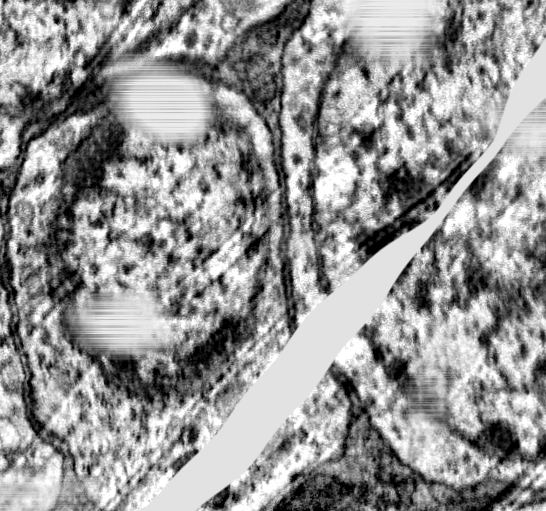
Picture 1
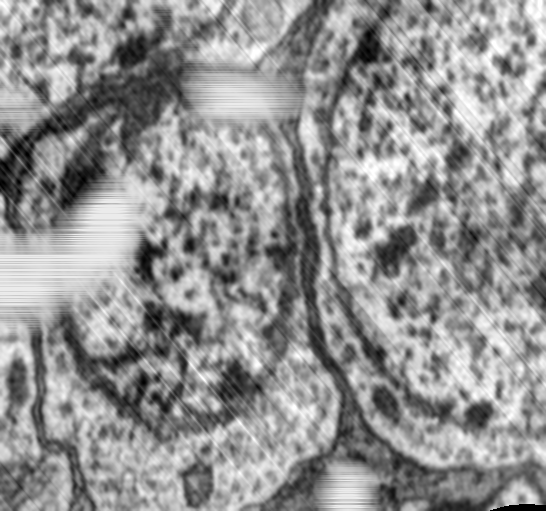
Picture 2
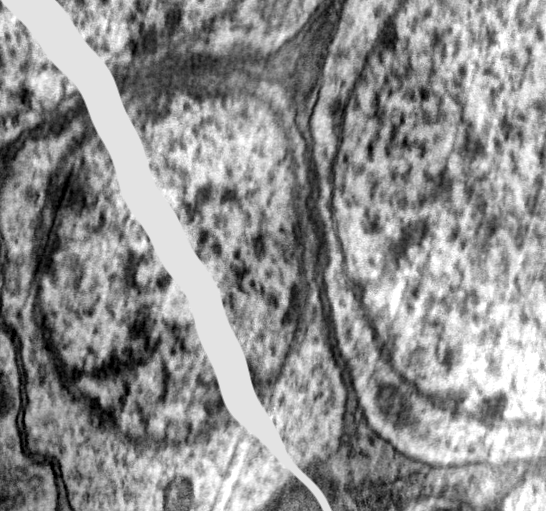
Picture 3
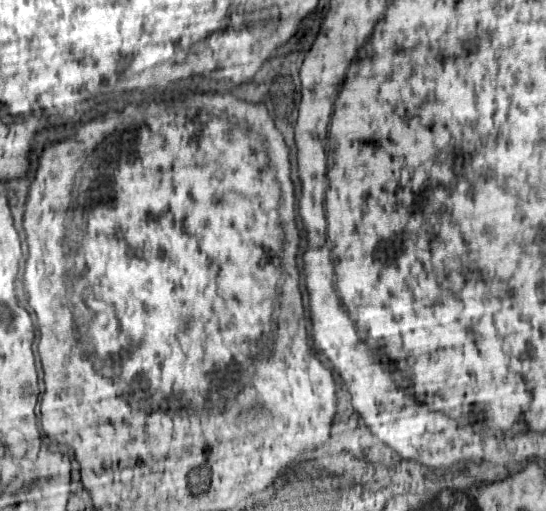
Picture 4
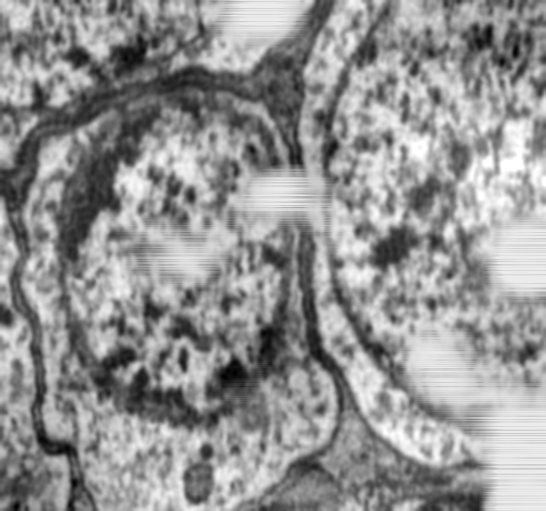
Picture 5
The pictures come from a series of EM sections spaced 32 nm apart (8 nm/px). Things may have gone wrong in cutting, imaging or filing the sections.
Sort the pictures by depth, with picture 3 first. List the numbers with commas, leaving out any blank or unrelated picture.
3, 2, 5, 4, 1

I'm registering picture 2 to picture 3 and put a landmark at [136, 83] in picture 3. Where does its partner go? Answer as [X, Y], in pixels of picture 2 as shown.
[123, 91]

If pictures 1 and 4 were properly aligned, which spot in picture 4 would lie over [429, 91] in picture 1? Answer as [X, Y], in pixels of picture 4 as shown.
[439, 101]

